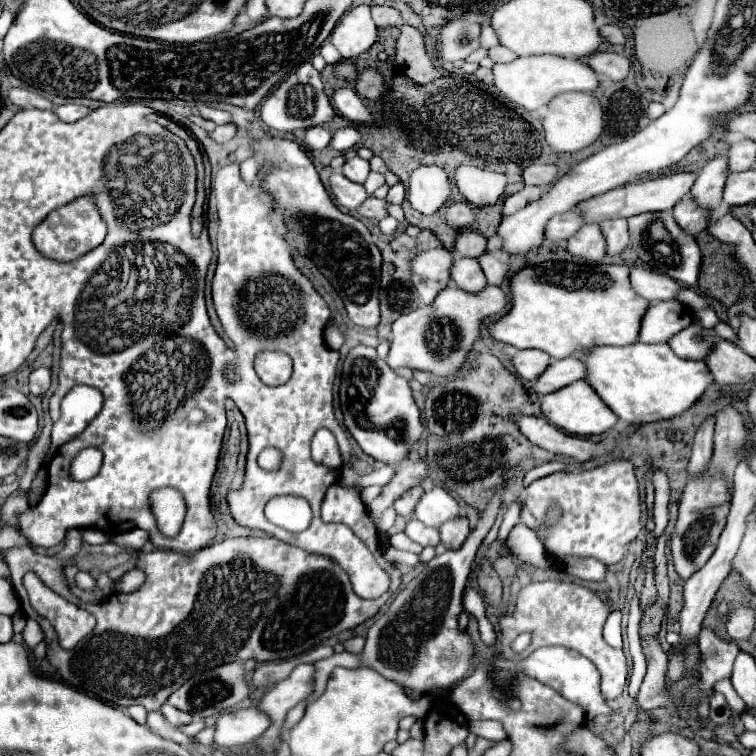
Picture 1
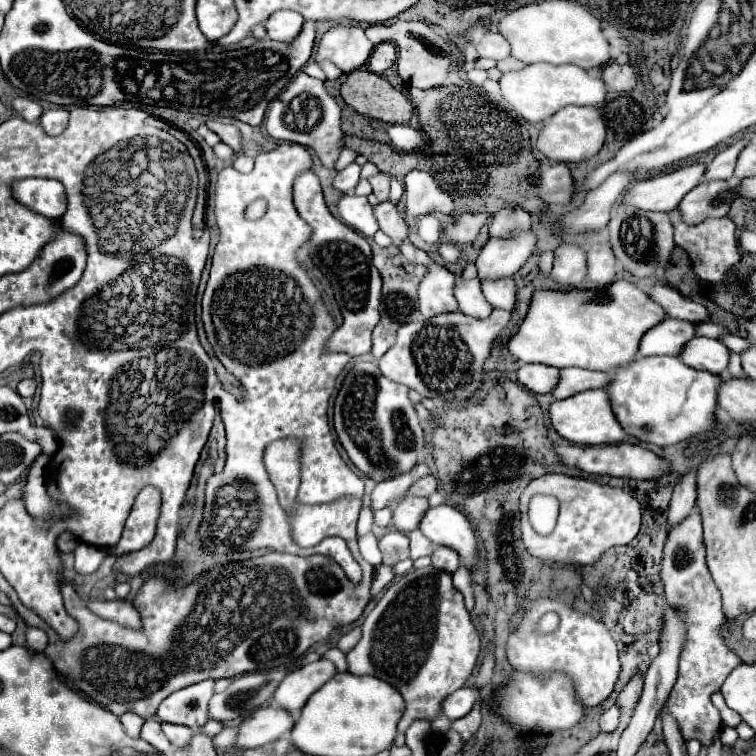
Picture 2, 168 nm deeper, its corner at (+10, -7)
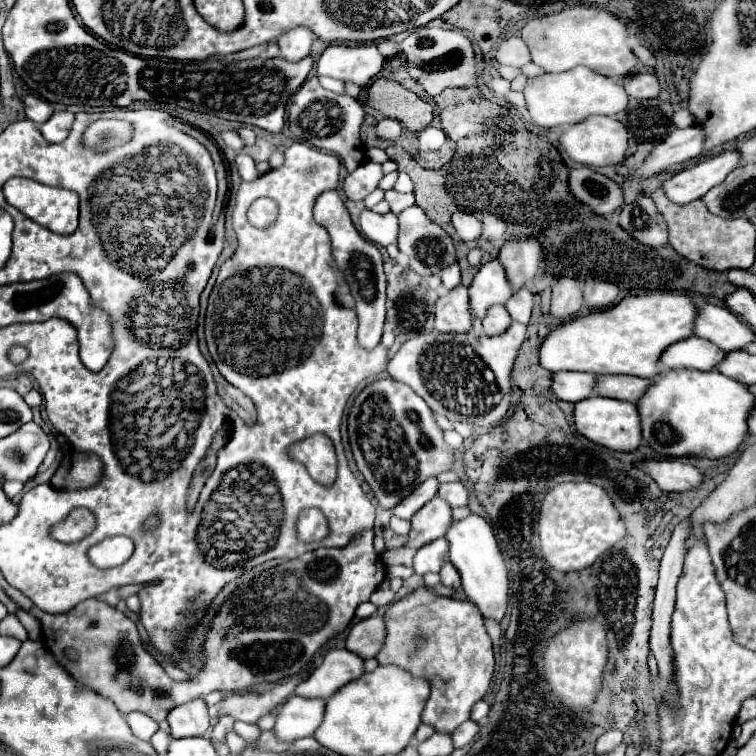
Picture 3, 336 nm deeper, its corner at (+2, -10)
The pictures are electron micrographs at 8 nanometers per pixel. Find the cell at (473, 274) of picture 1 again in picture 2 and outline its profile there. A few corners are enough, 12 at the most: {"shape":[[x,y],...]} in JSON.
{"shape":[[456,276],[458,310],[486,318],[492,306],[480,290],[478,278]]}

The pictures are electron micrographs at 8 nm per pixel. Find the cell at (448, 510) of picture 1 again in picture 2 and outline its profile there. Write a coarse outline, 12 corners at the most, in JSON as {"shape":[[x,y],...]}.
{"shape":[[430,506],[418,530],[436,546],[478,560],[468,518],[448,506]]}

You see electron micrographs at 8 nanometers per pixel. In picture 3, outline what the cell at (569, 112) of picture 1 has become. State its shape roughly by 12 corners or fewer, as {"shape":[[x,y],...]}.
{"shape":[[588,117],[560,137],[586,167],[618,165],[628,129],[616,117]]}

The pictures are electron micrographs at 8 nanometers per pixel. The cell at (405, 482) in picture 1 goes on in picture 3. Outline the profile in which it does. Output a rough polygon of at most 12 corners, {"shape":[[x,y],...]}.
{"shape":[[444,483],[438,495],[452,507],[468,505],[464,483]]}

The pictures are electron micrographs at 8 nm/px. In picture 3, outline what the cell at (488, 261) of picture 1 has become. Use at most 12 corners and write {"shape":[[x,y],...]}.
{"shape":[[520,289],[506,301],[512,321],[528,323],[532,293]]}

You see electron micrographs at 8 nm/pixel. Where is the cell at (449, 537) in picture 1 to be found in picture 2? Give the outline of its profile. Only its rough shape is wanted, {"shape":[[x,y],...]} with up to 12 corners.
{"shape":[[438,546],[432,564],[440,570],[454,572],[458,554],[452,548]]}

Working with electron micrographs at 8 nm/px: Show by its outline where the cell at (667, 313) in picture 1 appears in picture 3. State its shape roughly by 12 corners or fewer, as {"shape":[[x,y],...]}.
{"shape":[[688,337],[664,351],[660,367],[714,371],[726,353]]}

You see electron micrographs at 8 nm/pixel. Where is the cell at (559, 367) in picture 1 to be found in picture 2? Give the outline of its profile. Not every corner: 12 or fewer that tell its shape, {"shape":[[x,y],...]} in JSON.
{"shape":[[562,368],[552,390],[556,400],[604,388],[610,376],[584,368]]}

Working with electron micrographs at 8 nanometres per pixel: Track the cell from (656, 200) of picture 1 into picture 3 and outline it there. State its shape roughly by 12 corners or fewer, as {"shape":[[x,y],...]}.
{"shape":[[724,151],[676,173],[662,187],[678,205],[700,199],[740,165]]}

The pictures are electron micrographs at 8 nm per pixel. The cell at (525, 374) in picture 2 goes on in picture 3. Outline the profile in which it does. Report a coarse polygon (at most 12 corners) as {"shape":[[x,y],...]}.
{"shape":[[554,373],[552,391],[564,401],[594,395],[598,375]]}

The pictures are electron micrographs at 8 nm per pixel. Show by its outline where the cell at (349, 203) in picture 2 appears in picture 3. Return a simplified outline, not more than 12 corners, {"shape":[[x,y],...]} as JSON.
{"shape":[[370,209],[360,215],[360,233],[388,247],[398,239],[398,217]]}

